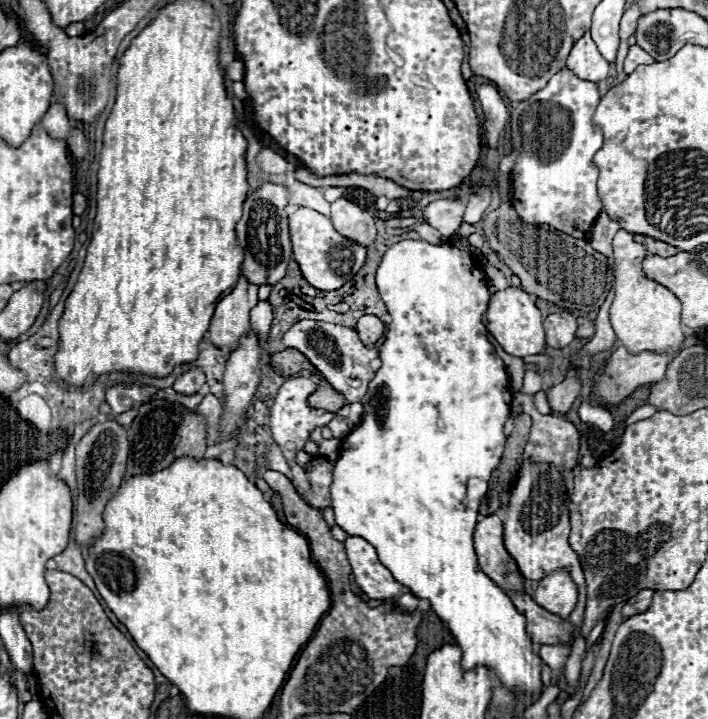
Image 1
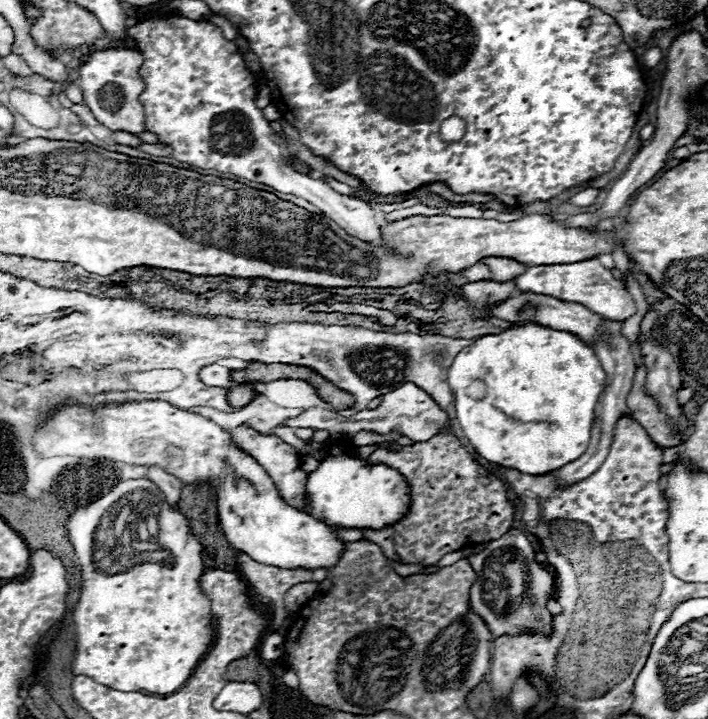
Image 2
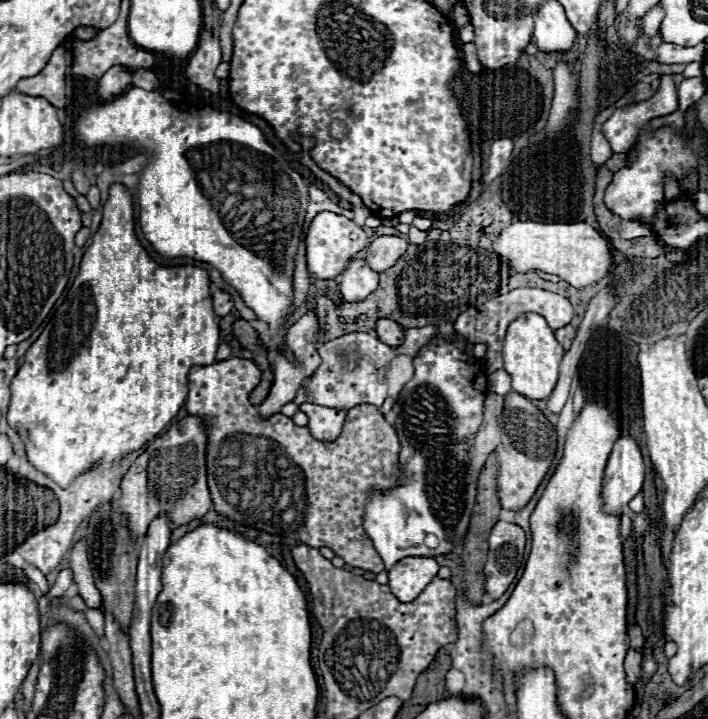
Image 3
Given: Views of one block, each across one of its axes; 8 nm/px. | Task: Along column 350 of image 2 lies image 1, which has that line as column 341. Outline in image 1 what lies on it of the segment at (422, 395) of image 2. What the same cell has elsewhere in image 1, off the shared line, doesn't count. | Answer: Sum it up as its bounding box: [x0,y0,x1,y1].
[328,416,350,438]

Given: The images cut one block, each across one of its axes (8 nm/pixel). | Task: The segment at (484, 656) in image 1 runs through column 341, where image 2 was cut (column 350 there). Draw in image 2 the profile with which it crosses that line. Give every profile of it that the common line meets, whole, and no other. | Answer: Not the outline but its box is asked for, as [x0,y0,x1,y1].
[306,444,410,528]

